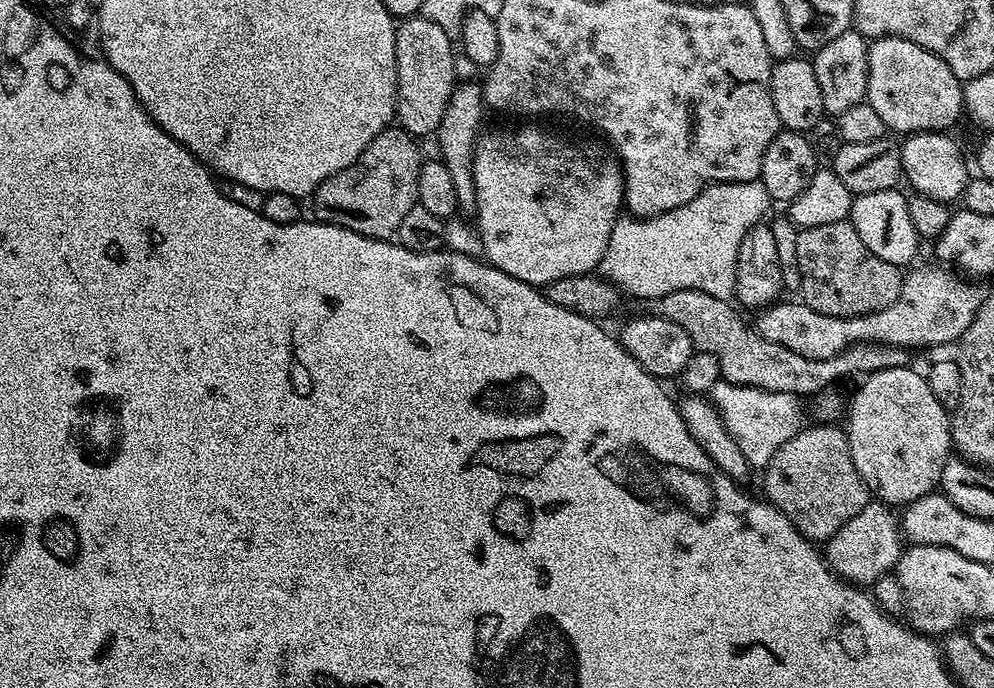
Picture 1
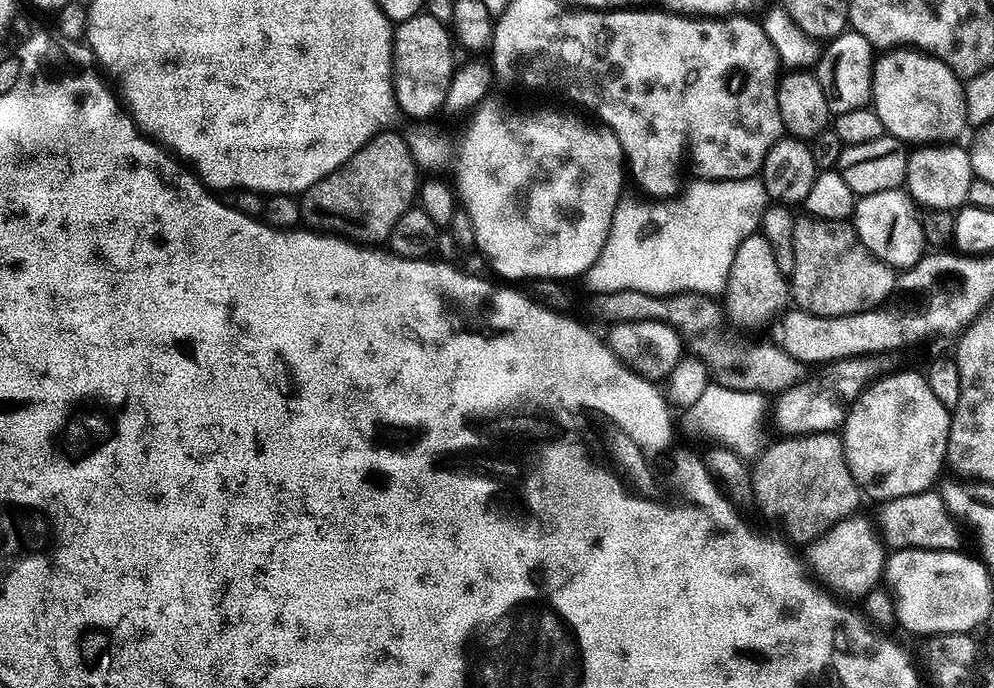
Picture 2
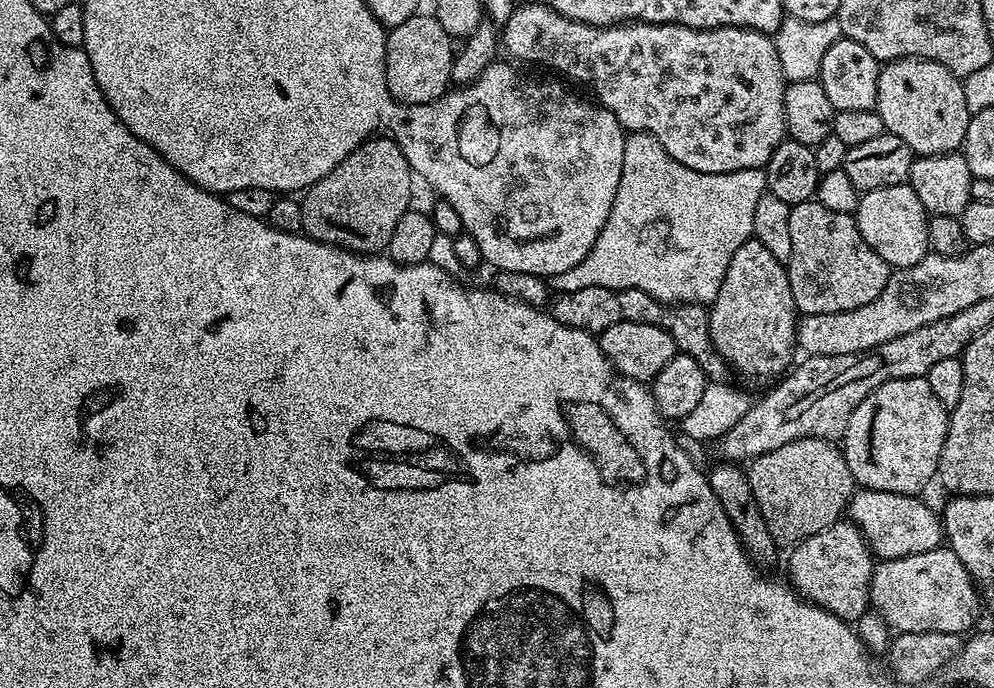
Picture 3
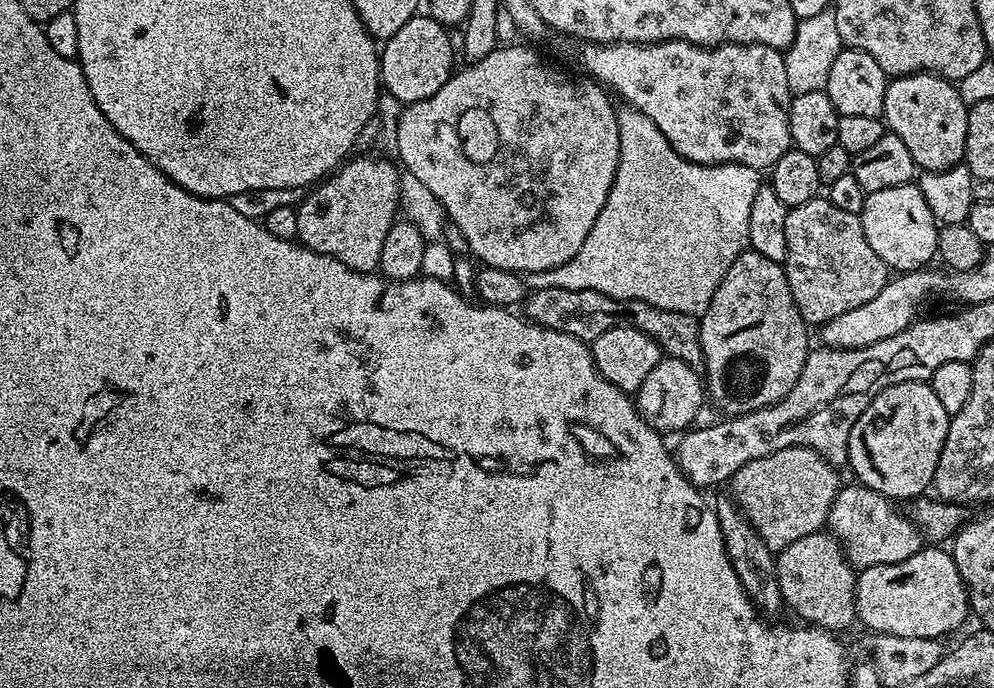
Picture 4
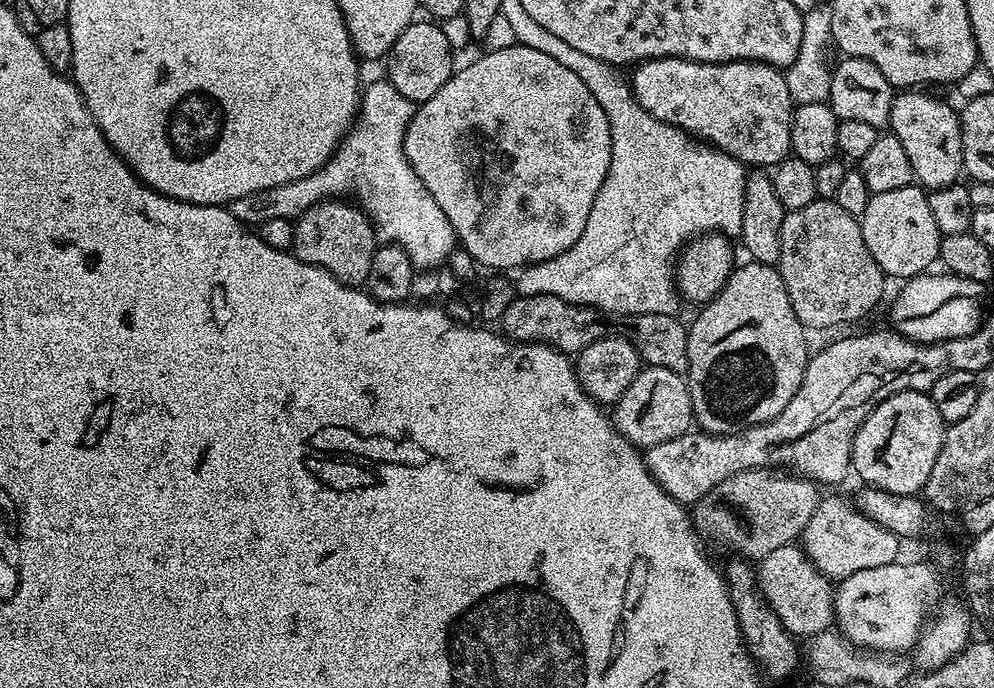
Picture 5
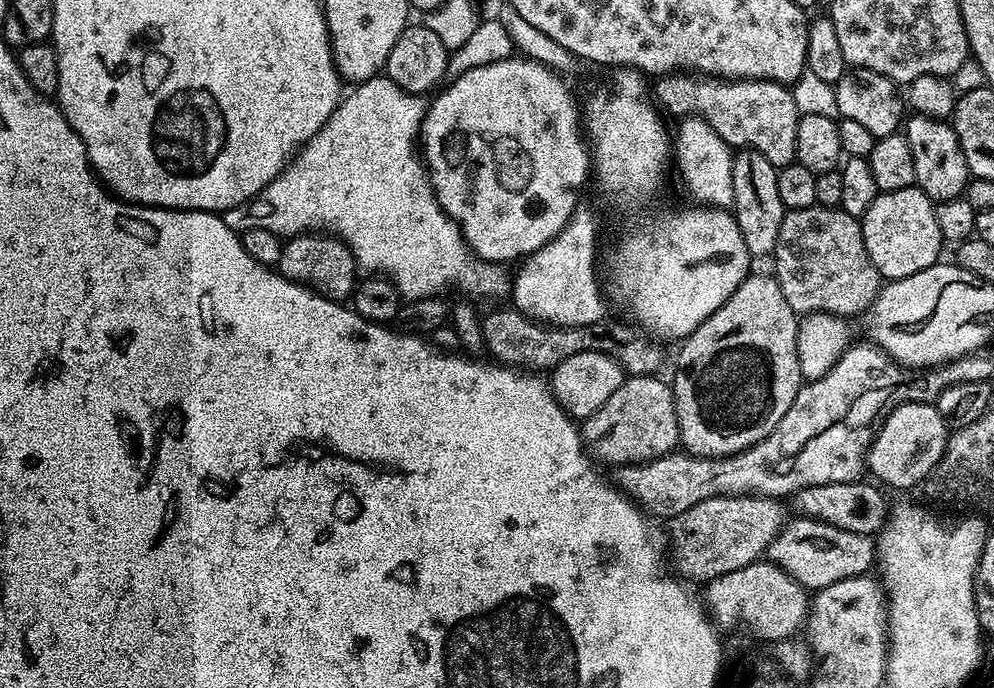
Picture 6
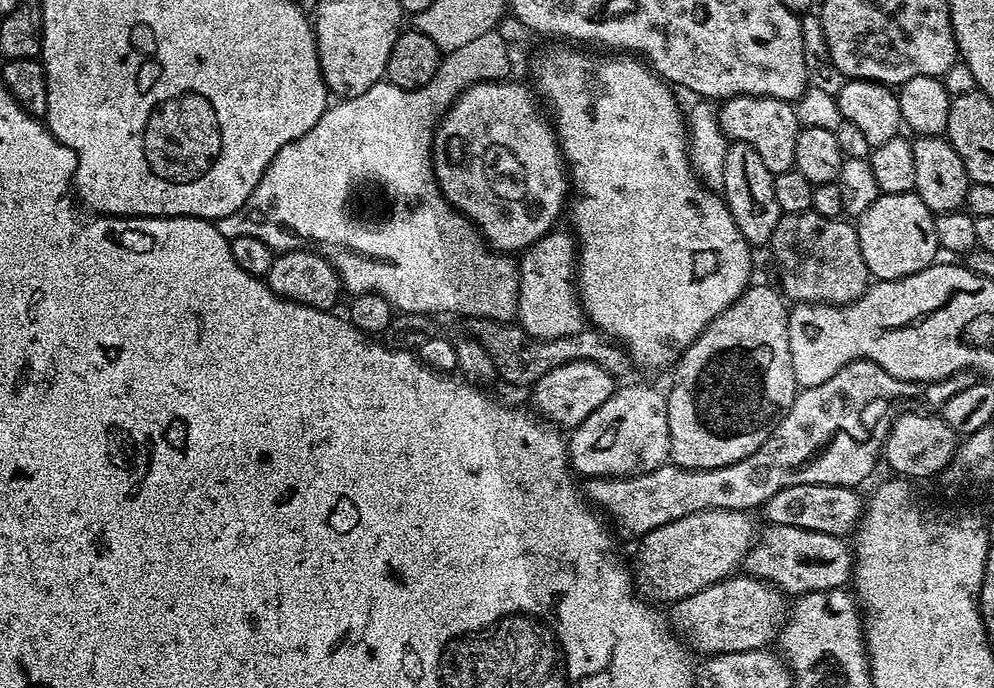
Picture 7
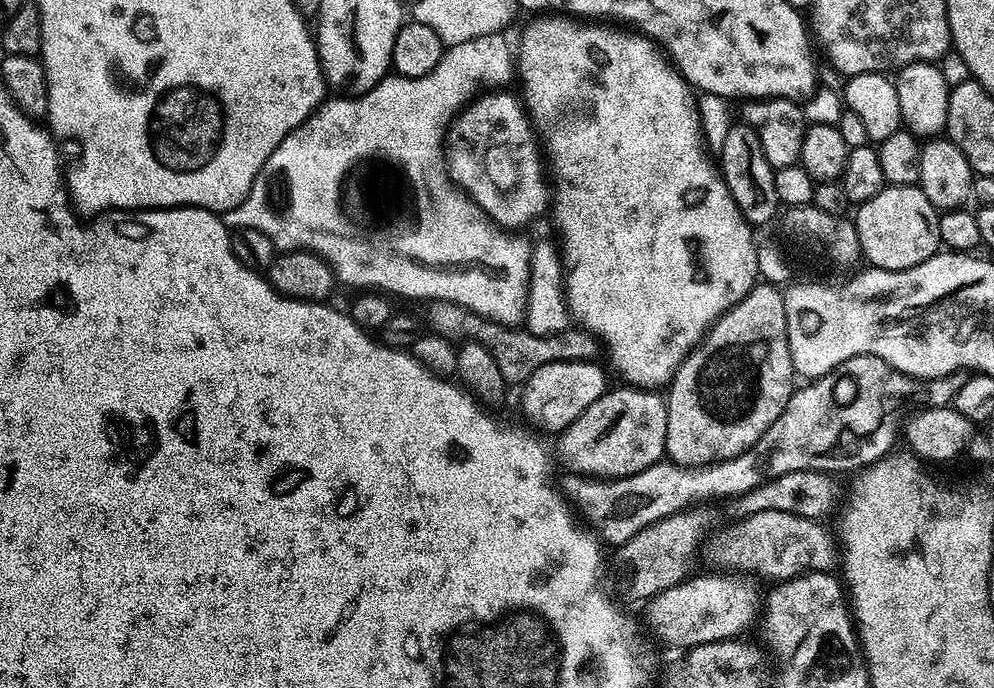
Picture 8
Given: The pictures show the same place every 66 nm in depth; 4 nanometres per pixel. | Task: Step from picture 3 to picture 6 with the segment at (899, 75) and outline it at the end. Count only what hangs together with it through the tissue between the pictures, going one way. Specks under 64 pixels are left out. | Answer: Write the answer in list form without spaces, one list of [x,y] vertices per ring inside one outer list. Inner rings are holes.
[[[912,114],[906,120],[906,135],[914,154],[915,187],[922,189],[934,202],[961,199],[968,186],[970,173],[951,123]]]

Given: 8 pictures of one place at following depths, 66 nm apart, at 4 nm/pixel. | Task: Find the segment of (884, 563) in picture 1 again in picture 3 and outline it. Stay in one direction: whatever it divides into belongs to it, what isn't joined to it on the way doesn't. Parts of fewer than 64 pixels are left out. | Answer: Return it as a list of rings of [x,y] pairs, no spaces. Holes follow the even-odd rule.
[[[841,518],[836,523],[801,540],[788,556],[788,576],[793,588],[805,601],[824,608],[838,618],[855,622],[870,608],[868,591],[872,585],[874,557],[855,524]]]

